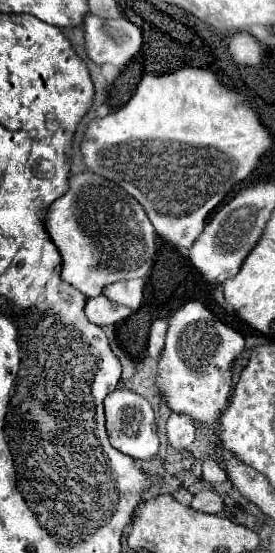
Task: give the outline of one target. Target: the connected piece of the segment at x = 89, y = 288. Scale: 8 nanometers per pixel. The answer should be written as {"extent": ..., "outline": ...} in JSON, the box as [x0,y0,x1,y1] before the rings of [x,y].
{"extent":[47,171,157,297],"outline":[[[85,171],[81,175],[73,175],[69,179],[69,191],[49,207],[47,225],[49,225],[47,231],[49,231],[51,239],[55,241],[55,245],[61,247],[59,251],[65,261],[61,277],[87,297],[101,295],[103,289],[115,281],[145,277],[153,265],[157,233],[155,233],[147,213],[137,203],[137,199],[133,199],[123,187],[119,187],[117,183],[105,179],[97,173]]]}

